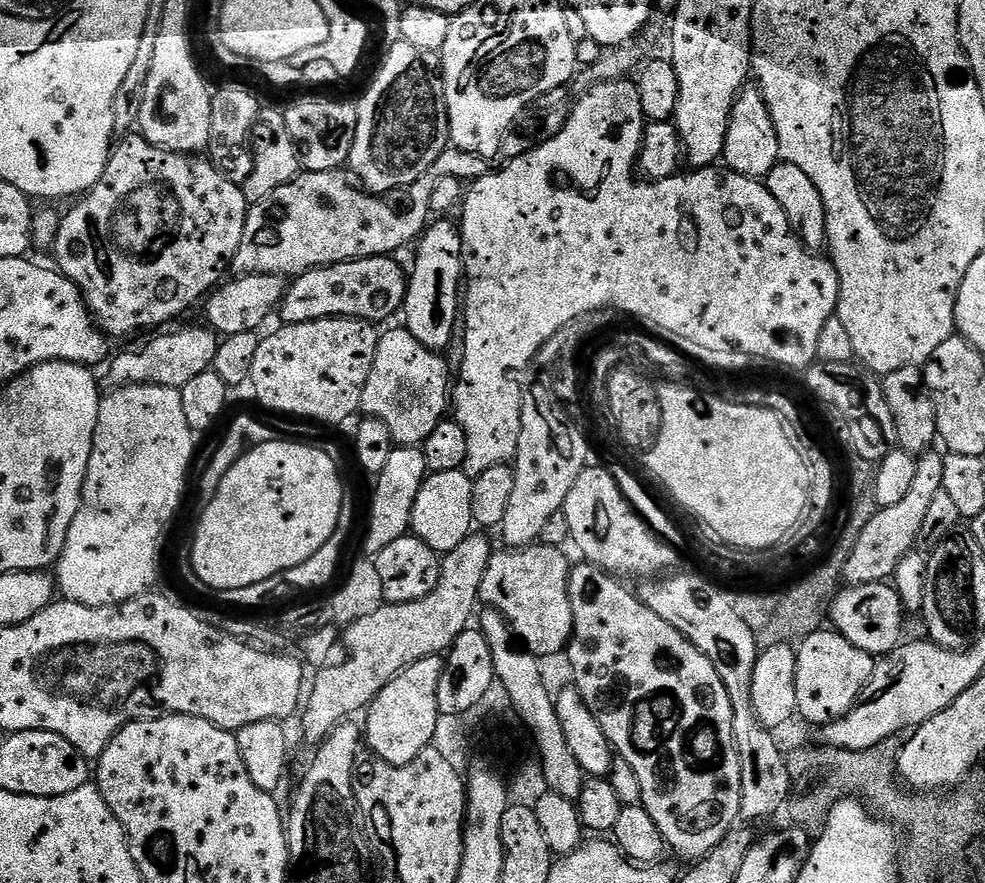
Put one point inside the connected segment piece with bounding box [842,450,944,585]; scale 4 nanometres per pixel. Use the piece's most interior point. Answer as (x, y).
(894, 531)

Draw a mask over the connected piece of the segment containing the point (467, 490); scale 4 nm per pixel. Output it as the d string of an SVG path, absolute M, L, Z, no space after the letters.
M462 470L431 473L425 479L422 490L418 490L418 498L414 498L411 535L426 542L426 546L430 546L430 550L434 550L437 554L452 552L454 546L458 546L458 542L473 535L474 525L470 510L472 482Z

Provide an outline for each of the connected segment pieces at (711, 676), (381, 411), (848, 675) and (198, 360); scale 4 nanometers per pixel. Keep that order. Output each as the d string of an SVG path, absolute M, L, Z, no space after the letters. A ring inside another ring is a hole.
M580 562L572 568L572 573L568 579L570 586L570 606L574 610L574 639L569 643L566 649L566 657L572 663L572 676L574 687L580 691L582 698L586 702L588 709L594 714L598 726L606 734L606 738L611 742L615 755L619 759L625 760L636 775L635 787L640 788L639 803L643 804L645 810L654 818L654 826L662 834L665 845L672 848L680 856L685 856L688 862L695 862L703 859L731 828L737 827L741 819L740 803L742 802L742 766L738 762L738 746L734 738L734 710L730 706L730 698L726 695L726 686L722 686L722 678L718 678L718 670L714 670L714 662L694 646L670 622L665 622L663 618L658 618L650 606L646 606L640 601L639 595L627 588L627 583L621 582L617 577L610 576L593 564Z
M397 326L381 335L378 350L374 354L374 366L370 366L370 378L362 390L360 412L365 417L381 420L390 430L393 441L400 446L420 446L434 426L445 419L450 408L450 376L445 357L431 352L407 328Z
M835 630L812 632L799 643L796 648L796 711L799 719L817 726L841 720L856 705L870 682L876 660Z
M207 326L201 328L180 328L177 332L165 331L156 334L144 349L132 348L111 357L107 365L108 376L116 386L126 384L157 384L182 389L186 382L211 369L218 343L217 333ZM164 335L165 336L160 336ZM116 356L116 357L115 357ZM112 364L112 365L111 365Z

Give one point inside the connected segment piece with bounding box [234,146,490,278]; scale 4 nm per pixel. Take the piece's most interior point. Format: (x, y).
(319, 218)

